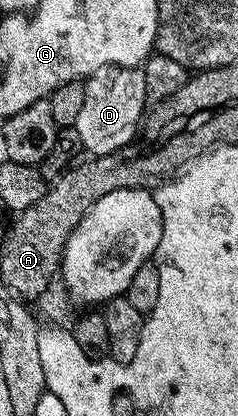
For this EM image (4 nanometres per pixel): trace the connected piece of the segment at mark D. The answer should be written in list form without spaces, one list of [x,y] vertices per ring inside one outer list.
[[[108,66],[105,70],[98,70],[90,75],[85,87],[84,105],[81,108],[80,117],[76,119],[76,124],[72,127],[76,132],[80,132],[83,151],[94,156],[121,151],[121,146],[126,146],[133,140],[134,133],[138,130],[138,121],[141,120],[146,106],[148,107],[146,81],[141,69],[129,66]]]

